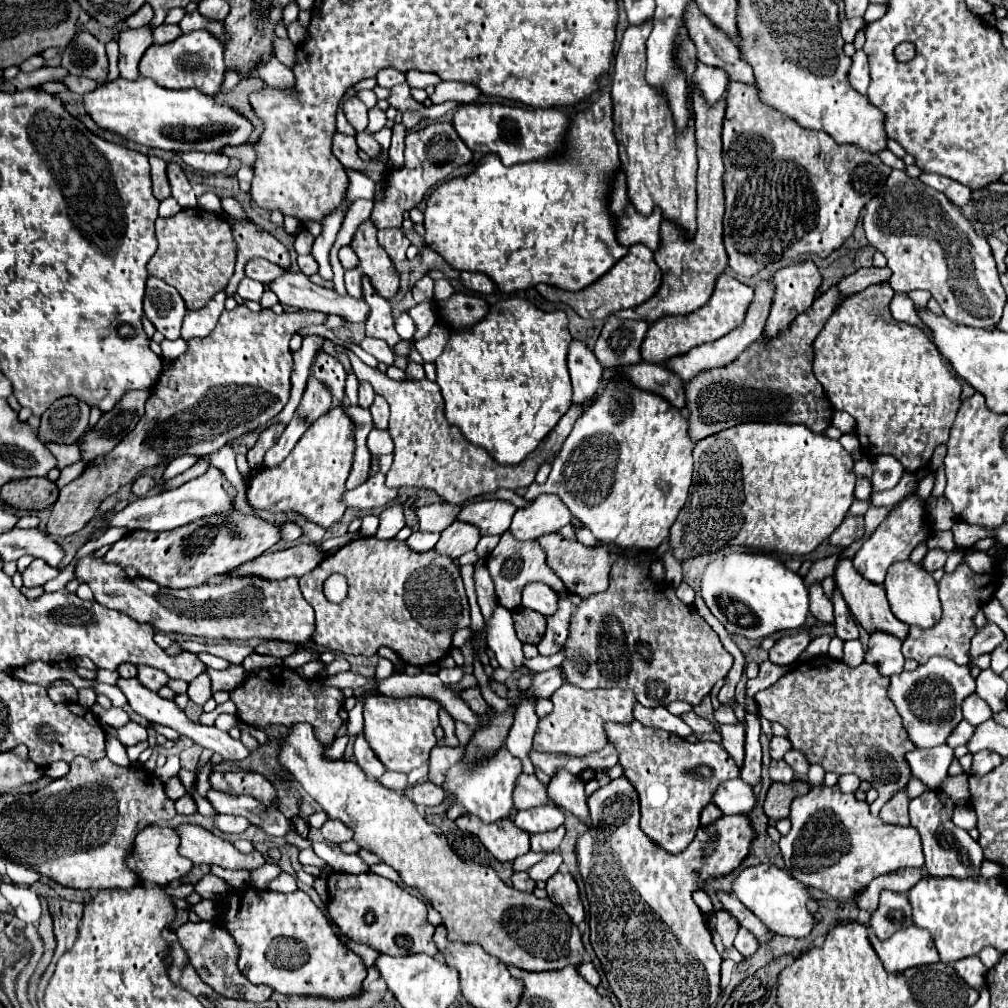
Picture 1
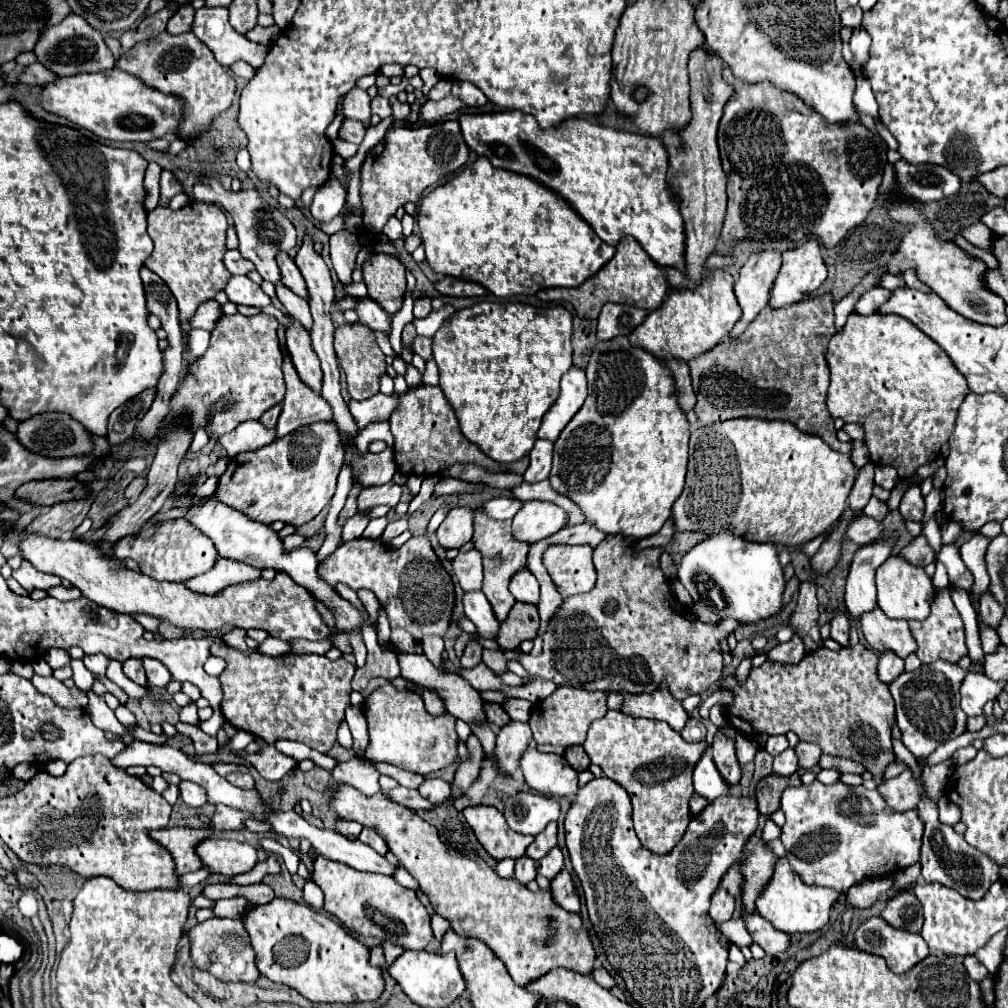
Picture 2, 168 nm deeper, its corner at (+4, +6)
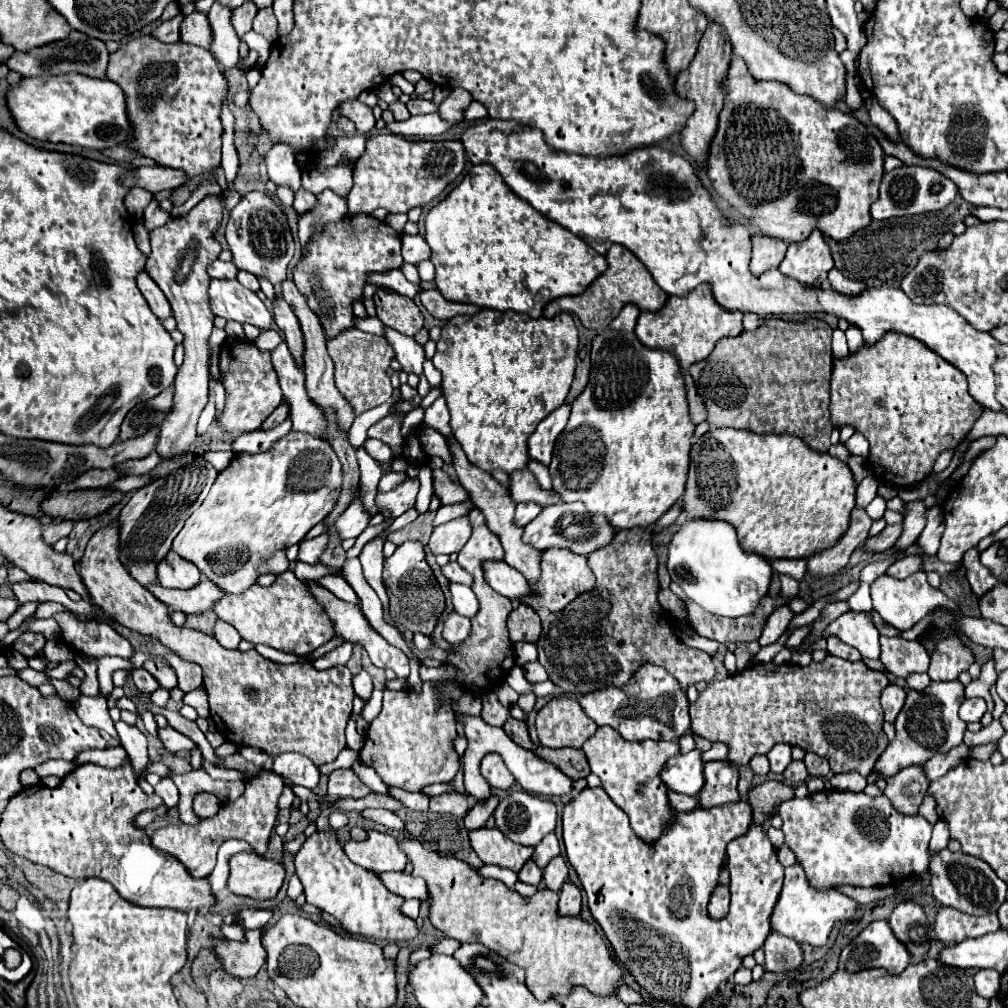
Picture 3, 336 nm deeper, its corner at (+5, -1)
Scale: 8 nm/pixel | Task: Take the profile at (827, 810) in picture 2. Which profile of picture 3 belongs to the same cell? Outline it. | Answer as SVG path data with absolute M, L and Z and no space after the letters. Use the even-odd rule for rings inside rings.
M822 790L808 794L806 798L792 798L780 804L778 814L782 816L782 832L788 848L796 854L796 862L804 868L808 882L816 890L832 890L838 886L894 886L908 878L922 876L928 870L928 842L932 824L916 814L904 816L896 812L886 796L870 798L864 792L838 792Z

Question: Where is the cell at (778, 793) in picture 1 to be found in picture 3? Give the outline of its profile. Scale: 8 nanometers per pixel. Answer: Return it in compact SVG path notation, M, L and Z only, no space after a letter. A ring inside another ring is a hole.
M764 782L762 786L752 788L748 792L748 802L754 812L754 824L764 824L766 820L770 820L778 812L778 806L792 796L794 788L784 782Z

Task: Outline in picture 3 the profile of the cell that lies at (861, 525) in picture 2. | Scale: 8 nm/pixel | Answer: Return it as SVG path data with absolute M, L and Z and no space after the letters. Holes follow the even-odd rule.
M886 526L880 534L870 536L864 542L864 550L866 552L886 552L896 544L896 540L900 538L900 532L902 532L902 526Z

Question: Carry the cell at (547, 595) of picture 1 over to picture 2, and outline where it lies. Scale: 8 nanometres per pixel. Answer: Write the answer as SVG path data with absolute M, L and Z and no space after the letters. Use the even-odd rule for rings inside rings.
M521 569L513 575L511 579L511 593L517 601L521 603L537 603L539 601L539 585L537 585L537 579L527 571L527 569Z

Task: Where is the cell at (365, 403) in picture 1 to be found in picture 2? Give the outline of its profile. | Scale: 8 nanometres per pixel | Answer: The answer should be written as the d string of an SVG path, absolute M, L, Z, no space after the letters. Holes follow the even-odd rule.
M345 323L335 329L335 353L339 357L339 365L347 377L347 391L351 399L363 401L379 393L379 377L385 375L385 355L375 341L375 333L361 323Z

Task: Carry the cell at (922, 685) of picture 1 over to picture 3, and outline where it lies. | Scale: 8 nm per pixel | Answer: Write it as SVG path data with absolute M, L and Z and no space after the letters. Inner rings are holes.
M960 680L930 682L926 690L910 688L906 694L904 708L896 718L896 738L888 744L874 770L880 772L882 778L888 778L906 766L920 766L922 762L930 760L936 752L948 752L954 746L962 744L966 722L960 720L958 708L964 698L964 686Z

